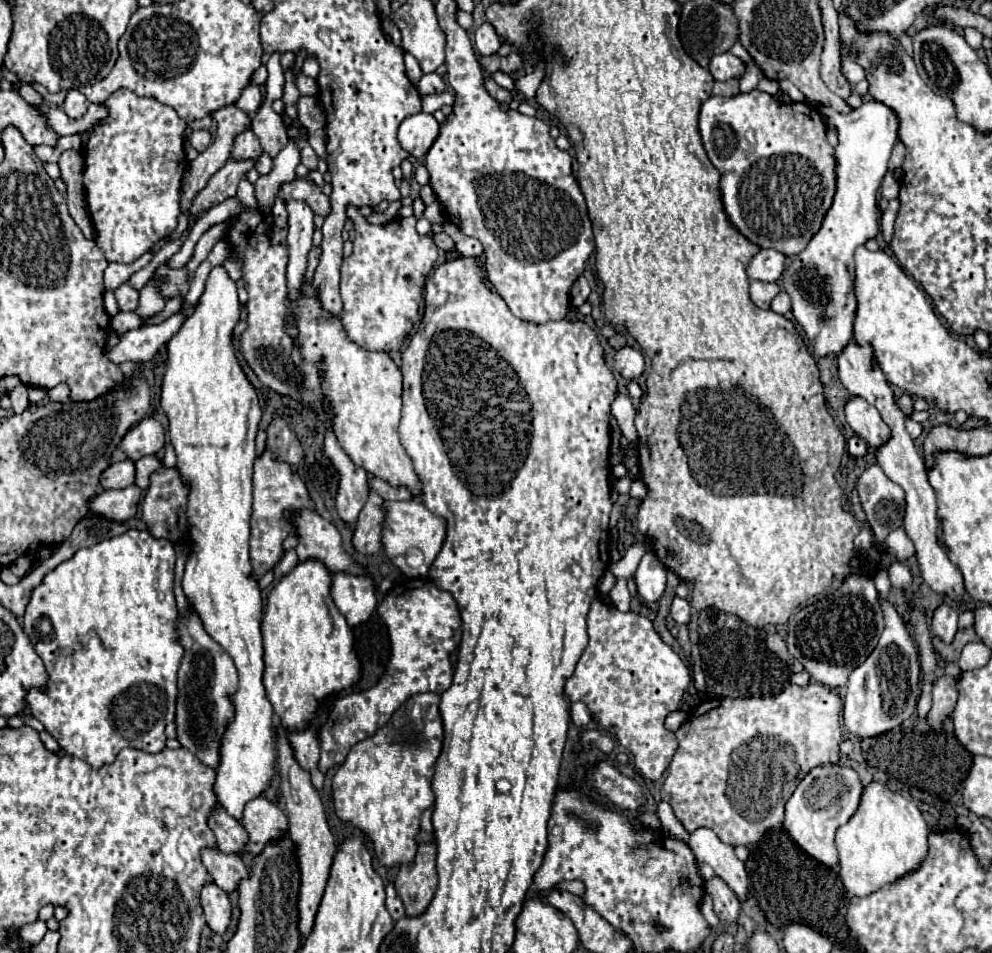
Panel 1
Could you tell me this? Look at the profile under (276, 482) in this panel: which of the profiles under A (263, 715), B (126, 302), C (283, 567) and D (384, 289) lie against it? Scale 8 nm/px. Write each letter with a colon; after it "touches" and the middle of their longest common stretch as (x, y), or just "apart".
A: touches (250, 520)
B: apart
C: touches (278, 561)
D: apart

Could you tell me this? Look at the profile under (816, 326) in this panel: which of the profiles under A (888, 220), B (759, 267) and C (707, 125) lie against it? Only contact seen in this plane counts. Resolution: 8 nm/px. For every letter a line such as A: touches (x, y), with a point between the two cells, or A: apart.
A: touches (879, 224)
B: touches (783, 270)
C: touches (826, 211)

